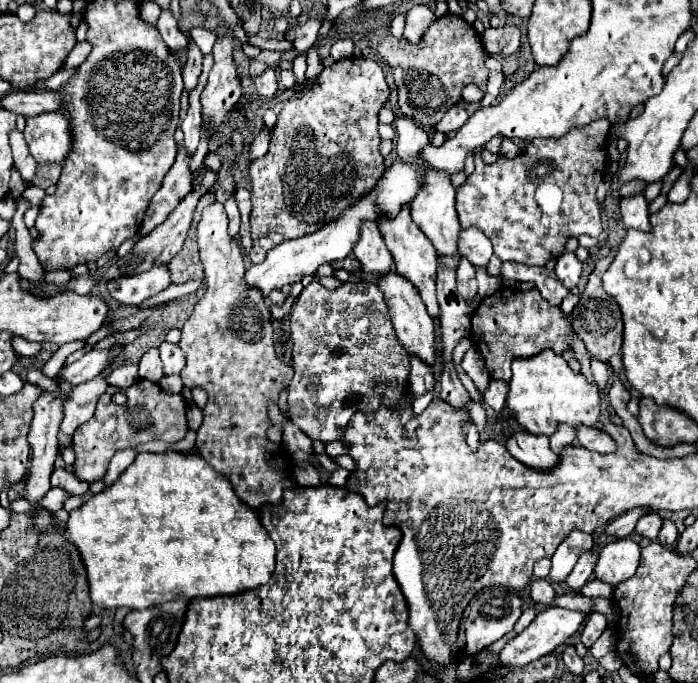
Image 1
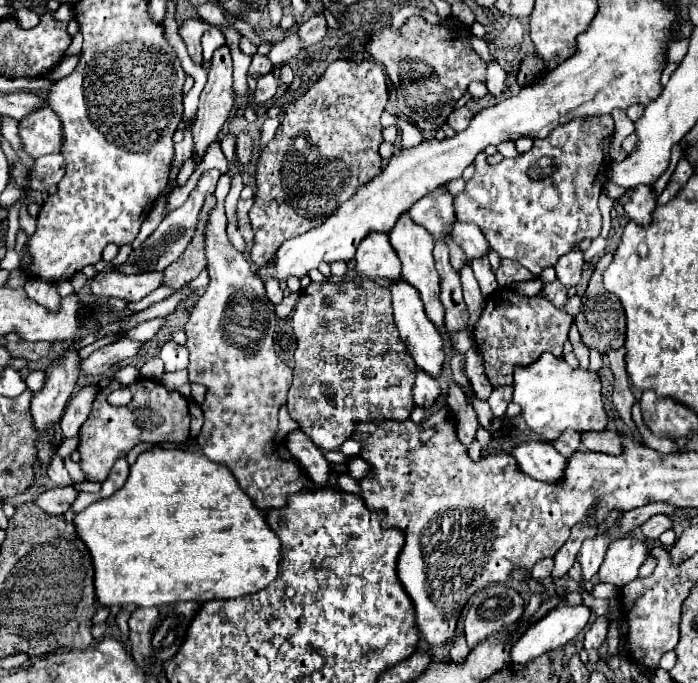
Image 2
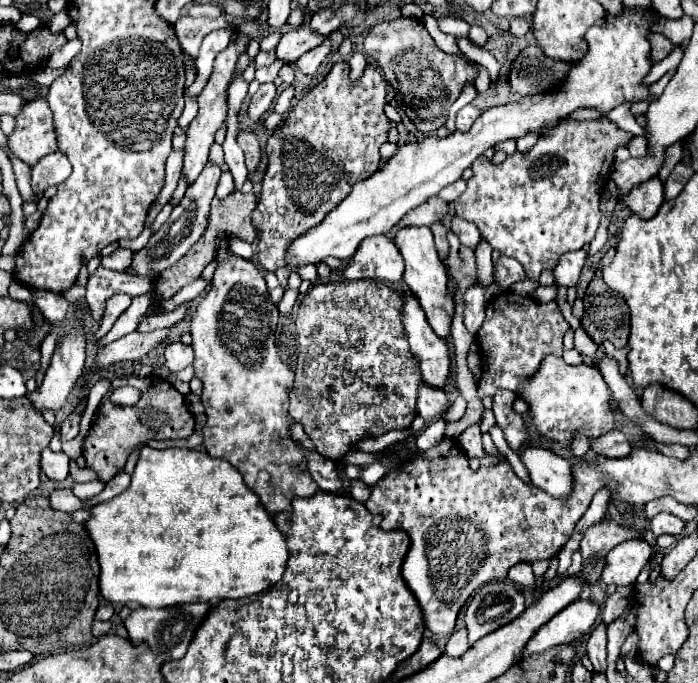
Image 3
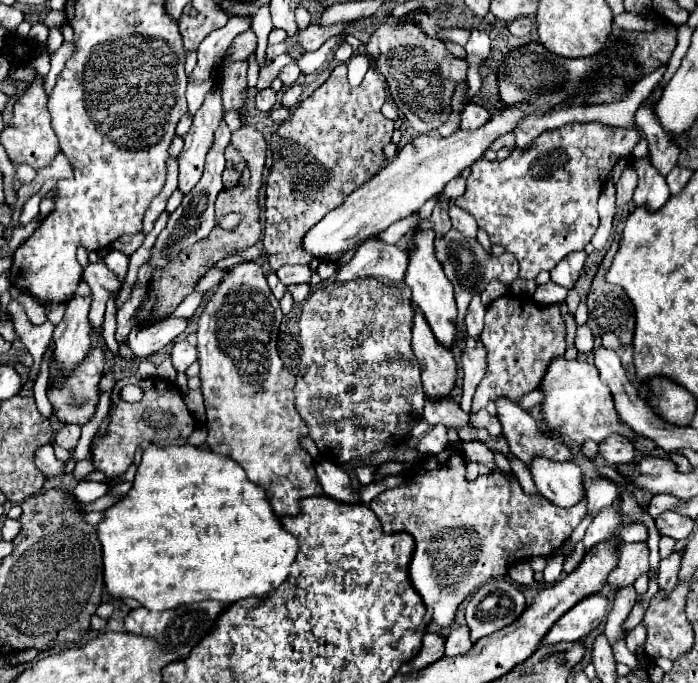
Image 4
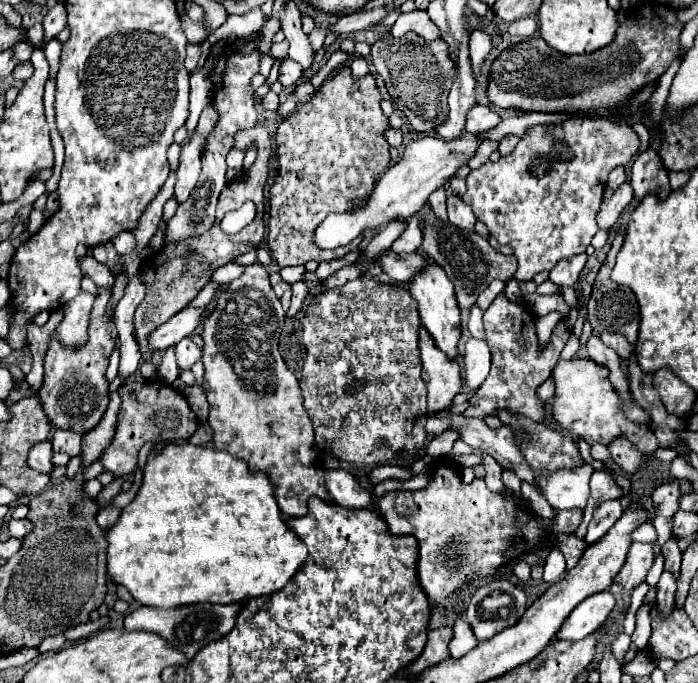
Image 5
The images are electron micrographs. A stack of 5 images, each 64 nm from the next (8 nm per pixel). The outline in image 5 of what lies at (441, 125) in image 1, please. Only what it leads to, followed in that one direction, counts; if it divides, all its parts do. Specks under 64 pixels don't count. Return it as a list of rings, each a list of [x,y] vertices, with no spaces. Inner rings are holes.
[[[476,104],[476,108],[470,108],[468,112],[466,132],[488,132],[498,124],[500,124],[500,116],[496,112],[492,112],[488,106]]]

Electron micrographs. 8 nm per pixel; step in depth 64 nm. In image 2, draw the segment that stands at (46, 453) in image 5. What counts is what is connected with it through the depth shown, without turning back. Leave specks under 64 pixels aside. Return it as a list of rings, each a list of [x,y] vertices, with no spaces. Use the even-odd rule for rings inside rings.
[[[54,456],[54,460],[48,466],[48,478],[56,484],[56,486],[76,486],[68,474],[68,470],[64,468],[64,460]]]

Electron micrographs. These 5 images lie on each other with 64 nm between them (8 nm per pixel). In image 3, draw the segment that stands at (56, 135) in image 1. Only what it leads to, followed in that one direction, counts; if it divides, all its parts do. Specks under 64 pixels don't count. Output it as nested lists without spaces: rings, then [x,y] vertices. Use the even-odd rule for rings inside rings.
[[[42,96],[24,104],[22,112],[16,116],[16,128],[8,138],[8,146],[16,158],[30,166],[58,150],[52,110]]]

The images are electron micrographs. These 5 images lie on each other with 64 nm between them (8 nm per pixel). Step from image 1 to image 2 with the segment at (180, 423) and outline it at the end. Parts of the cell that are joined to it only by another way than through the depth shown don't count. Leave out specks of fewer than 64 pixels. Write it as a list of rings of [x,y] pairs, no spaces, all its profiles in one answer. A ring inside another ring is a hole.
[[[142,378],[142,390],[132,386],[132,402],[126,406],[110,406],[106,402],[108,392],[120,388],[118,382],[110,382],[98,398],[90,418],[80,428],[80,468],[90,482],[104,482],[116,458],[126,456],[138,442],[174,442],[182,444],[190,438],[190,416],[188,402],[180,392],[166,390],[160,382]]]

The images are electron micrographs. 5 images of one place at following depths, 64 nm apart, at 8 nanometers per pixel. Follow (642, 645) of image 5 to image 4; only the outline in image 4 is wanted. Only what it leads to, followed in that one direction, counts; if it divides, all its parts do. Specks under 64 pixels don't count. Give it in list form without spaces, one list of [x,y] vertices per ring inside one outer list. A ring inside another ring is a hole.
[[[638,624],[638,626],[626,636],[626,646],[628,646],[628,650],[636,652],[636,650],[644,644],[644,640],[646,640],[646,630],[644,630],[642,624]]]

